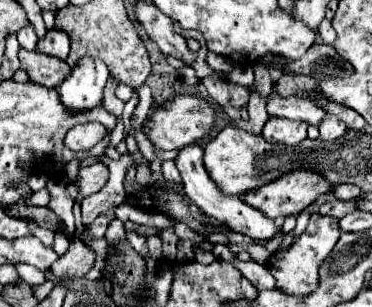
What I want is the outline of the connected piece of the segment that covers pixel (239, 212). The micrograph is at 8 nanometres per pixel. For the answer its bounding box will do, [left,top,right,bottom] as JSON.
[175,143,279,241]

